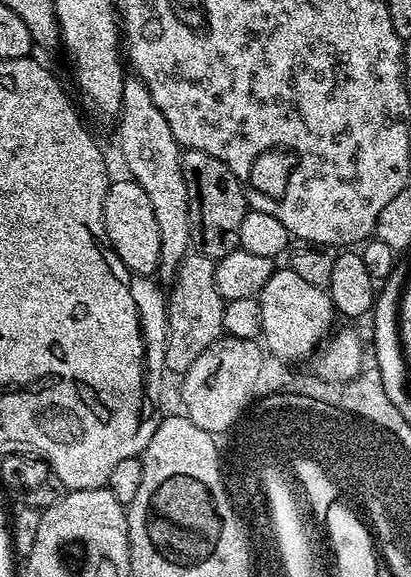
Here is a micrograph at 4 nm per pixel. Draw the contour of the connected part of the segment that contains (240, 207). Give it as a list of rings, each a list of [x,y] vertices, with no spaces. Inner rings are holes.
[[[183,150],[181,156],[184,181],[188,185],[190,242],[197,254],[215,261],[223,259],[228,253],[239,250],[240,224],[248,210],[242,183],[224,161],[208,153]]]

